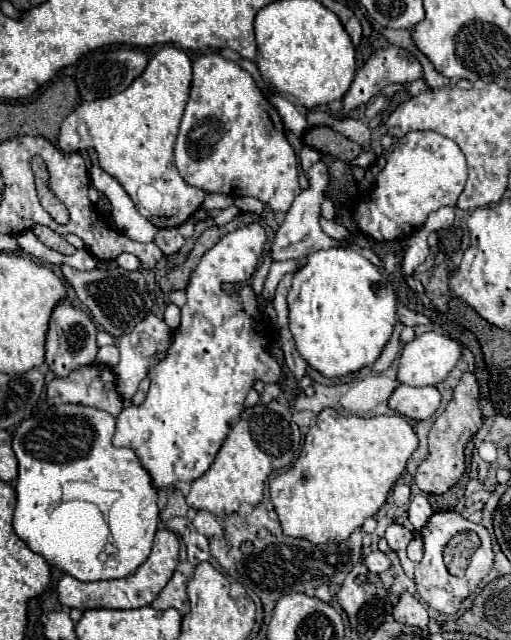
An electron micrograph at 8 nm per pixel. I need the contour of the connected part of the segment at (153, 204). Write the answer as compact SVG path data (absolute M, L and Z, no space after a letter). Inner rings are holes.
M163 46L127 90L115 96L83 102L81 108L63 120L59 132L59 148L63 152L82 152L89 146L95 148L101 168L125 188L137 210L157 228L181 226L191 214L195 214L205 198L201 188L185 184L173 162L173 146L189 100L189 88L189 56L175 46Z

